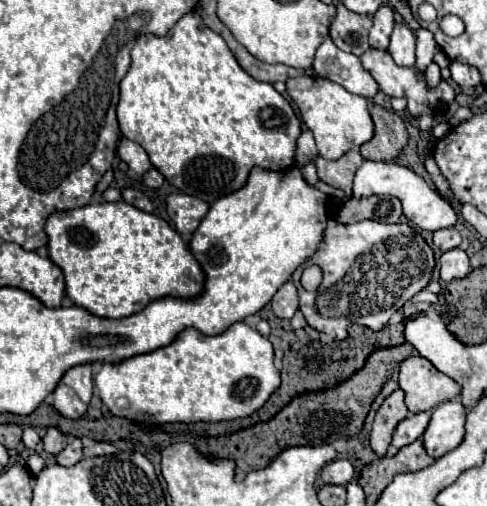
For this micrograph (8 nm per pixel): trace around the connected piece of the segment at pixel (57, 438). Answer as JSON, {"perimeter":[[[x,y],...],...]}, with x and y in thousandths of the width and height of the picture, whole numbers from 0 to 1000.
{"perimeter":[[[101,844],[97,856],[92,856],[92,864],[88,864],[88,875],[92,875],[92,891],[97,891],[101,899],[117,899],[117,895],[125,895],[129,883],[142,875],[142,864],[129,860],[121,848]]]}

